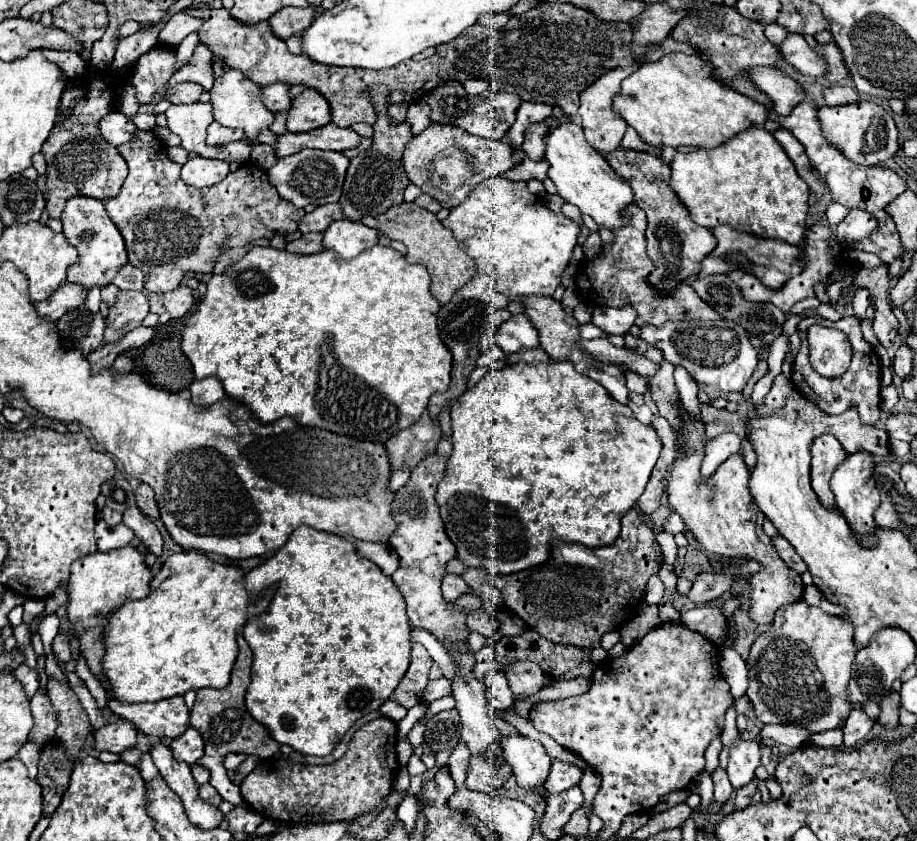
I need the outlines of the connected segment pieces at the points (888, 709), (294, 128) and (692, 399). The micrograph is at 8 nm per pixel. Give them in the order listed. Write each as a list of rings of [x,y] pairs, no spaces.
[[[891,692],[887,698],[883,698],[883,702],[879,706],[881,706],[879,722],[887,728],[897,728],[899,726],[899,708],[901,708],[899,692]]]
[[[311,88],[293,100],[291,110],[287,114],[287,130],[293,134],[309,132],[329,122],[331,122],[329,102],[317,90]]]
[[[675,366],[675,384],[677,384],[677,392],[681,402],[689,408],[691,414],[699,416],[699,400],[697,400],[697,382],[695,378],[683,368],[683,366]]]

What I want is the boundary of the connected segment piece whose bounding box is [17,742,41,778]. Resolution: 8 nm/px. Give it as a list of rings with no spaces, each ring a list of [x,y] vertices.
[[[27,742],[19,752],[17,752],[17,758],[25,764],[25,768],[29,770],[29,778],[35,778],[37,776],[37,762],[39,762],[39,748],[33,746],[31,742]]]

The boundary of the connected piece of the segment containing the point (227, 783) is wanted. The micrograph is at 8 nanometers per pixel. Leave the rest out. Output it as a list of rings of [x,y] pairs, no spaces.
[[[239,634],[239,656],[233,666],[233,678],[227,688],[215,690],[215,688],[203,688],[197,692],[195,706],[191,710],[191,726],[197,728],[205,740],[205,754],[197,760],[199,766],[207,768],[211,772],[211,786],[233,806],[239,806],[243,802],[239,786],[235,786],[223,768],[223,758],[231,752],[245,754],[245,756],[259,756],[259,758],[269,758],[279,750],[279,744],[269,736],[269,732],[251,718],[251,714],[245,710],[245,690],[251,682],[251,664],[253,664],[253,654],[245,638]]]

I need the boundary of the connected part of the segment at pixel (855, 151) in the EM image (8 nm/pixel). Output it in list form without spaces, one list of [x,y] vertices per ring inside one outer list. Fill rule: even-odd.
[[[859,100],[853,104],[833,106],[833,108],[823,106],[823,108],[819,108],[819,120],[821,120],[825,138],[831,144],[835,144],[849,160],[853,160],[857,164],[867,164],[867,166],[883,164],[885,160],[893,158],[899,150],[897,126],[895,126],[893,116],[871,100]]]

